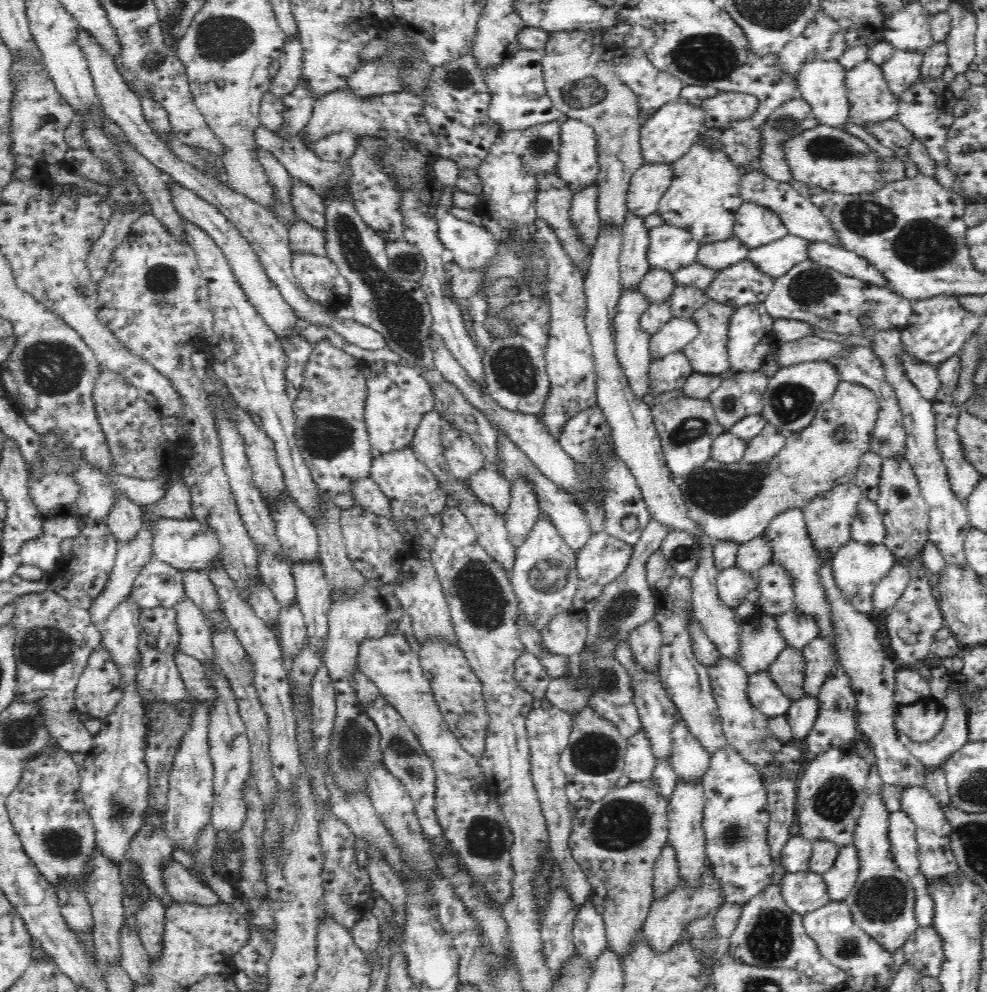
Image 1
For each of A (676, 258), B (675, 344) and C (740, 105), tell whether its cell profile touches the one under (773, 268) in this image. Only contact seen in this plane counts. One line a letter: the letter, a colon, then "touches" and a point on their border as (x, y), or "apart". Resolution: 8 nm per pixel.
A: apart
B: apart
C: apart

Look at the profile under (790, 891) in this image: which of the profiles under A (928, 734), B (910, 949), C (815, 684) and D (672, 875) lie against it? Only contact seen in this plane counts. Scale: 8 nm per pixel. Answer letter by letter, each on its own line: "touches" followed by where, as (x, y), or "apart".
A: apart
B: apart
C: apart
D: apart

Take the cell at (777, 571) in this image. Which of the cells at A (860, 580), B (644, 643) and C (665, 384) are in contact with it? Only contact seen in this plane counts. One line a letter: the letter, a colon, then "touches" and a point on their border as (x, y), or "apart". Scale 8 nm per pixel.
A: apart
B: apart
C: apart

